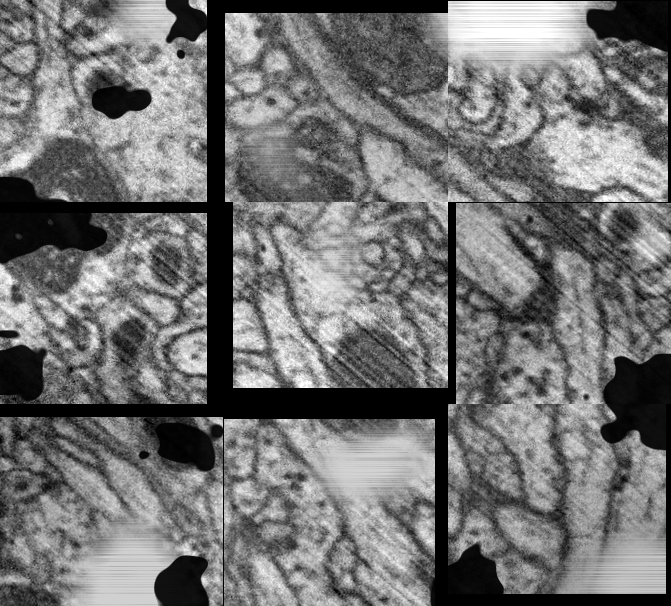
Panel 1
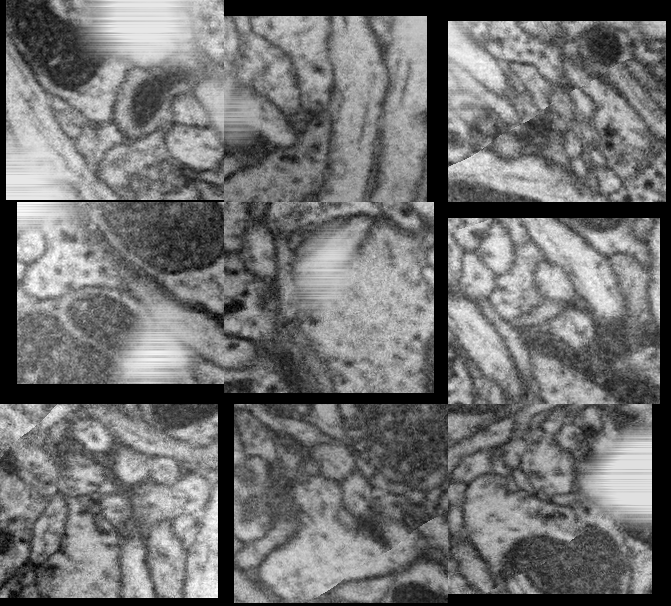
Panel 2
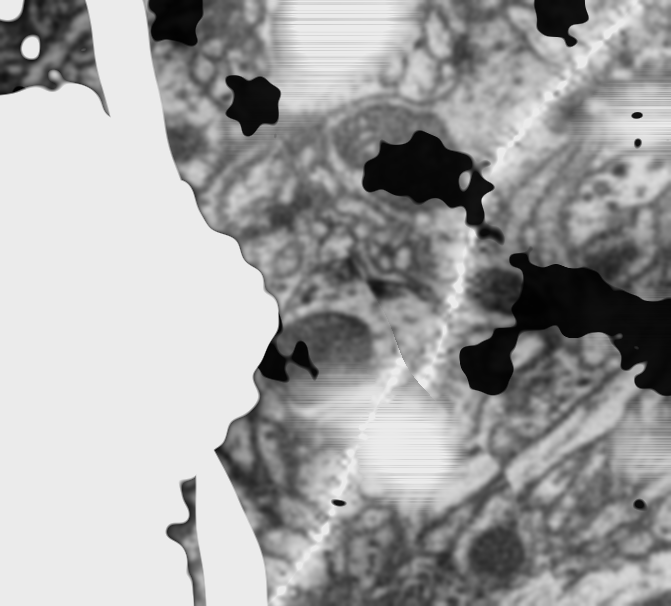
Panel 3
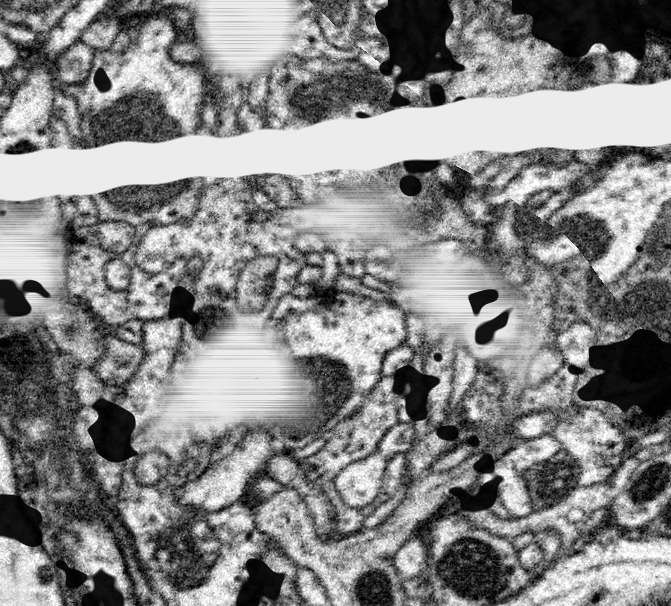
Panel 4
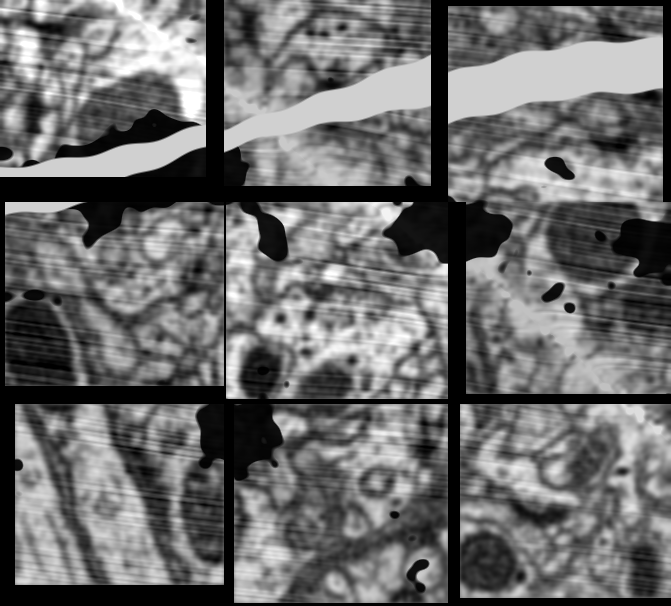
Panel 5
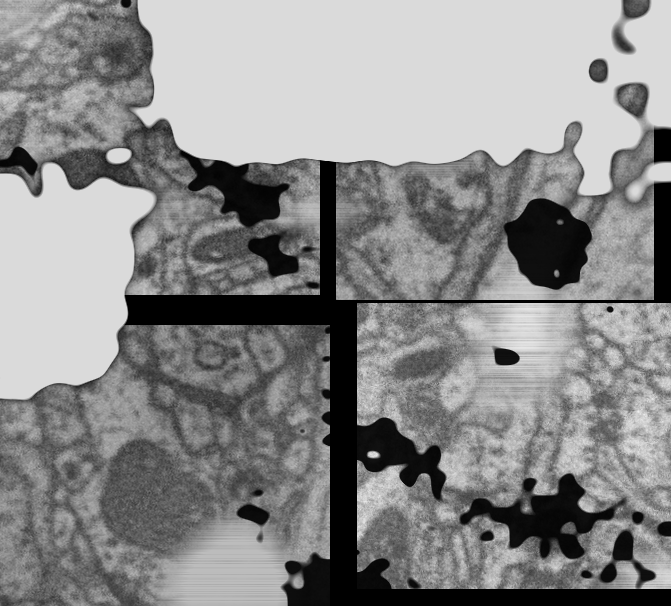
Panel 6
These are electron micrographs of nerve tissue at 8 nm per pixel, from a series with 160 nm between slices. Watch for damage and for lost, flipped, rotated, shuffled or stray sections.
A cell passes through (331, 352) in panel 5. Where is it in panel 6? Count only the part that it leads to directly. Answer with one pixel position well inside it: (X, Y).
(647, 326)

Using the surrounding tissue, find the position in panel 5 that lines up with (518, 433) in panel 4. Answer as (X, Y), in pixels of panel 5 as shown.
(538, 430)

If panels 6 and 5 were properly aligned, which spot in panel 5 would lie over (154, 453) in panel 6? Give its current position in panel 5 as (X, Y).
(144, 81)

